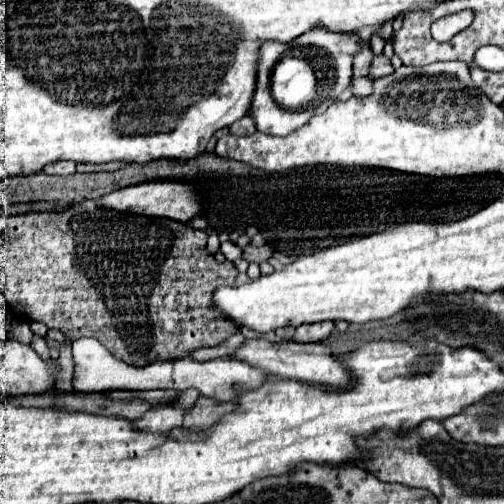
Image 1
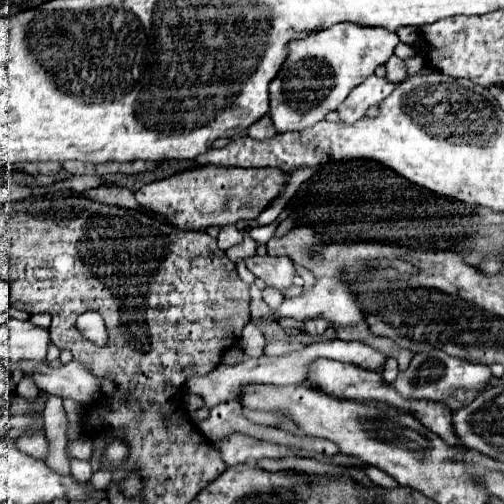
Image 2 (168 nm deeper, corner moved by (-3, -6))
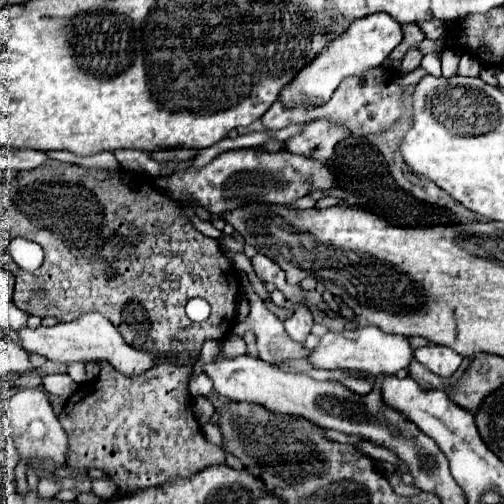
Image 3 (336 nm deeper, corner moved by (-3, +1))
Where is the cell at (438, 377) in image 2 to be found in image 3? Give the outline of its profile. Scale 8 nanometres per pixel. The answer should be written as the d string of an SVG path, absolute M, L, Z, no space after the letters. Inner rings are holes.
M423 346L415 350L415 358L433 374L449 378L457 372L457 368L463 362L463 356L447 346Z

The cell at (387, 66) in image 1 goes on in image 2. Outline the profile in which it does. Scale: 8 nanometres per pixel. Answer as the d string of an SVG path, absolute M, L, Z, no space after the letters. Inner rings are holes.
M395 55L387 61L385 67L387 67L387 79L391 83L399 83L399 81L403 81L407 77L407 65L405 65L405 61L399 59L399 57L395 57Z

